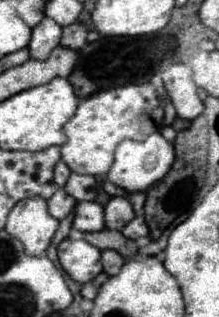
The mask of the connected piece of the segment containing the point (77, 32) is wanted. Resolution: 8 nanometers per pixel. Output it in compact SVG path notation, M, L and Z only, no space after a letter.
M74 22L70 26L64 28L64 34L62 34L62 46L66 48L82 48L86 44L86 36L88 36L88 28L82 24L82 22Z

